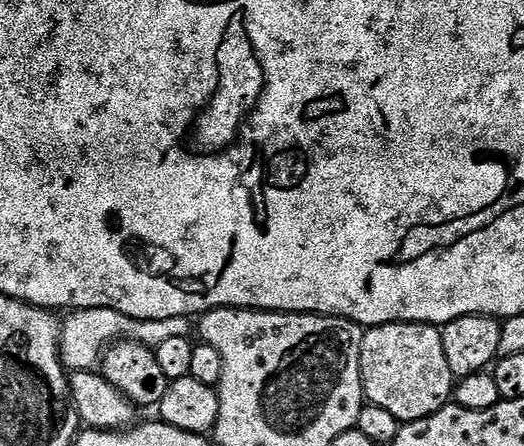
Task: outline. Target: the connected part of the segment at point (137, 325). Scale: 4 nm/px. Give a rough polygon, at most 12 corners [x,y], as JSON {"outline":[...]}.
{"outline":[[106,307],[61,325],[61,361],[91,371],[118,341],[155,349],[192,318],[132,319]]}

